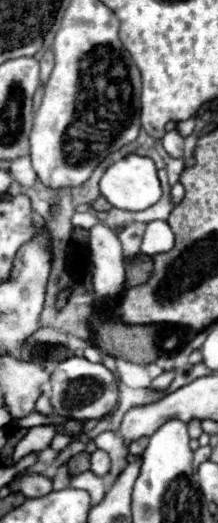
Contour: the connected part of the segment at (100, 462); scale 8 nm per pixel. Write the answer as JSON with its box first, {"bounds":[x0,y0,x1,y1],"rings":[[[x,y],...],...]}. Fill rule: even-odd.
{"bounds":[92,450,110,476],"rings":[[[96,450],[96,452],[92,452],[92,472],[96,474],[96,476],[106,476],[108,472],[110,472],[110,456],[104,452],[104,450]]]}

